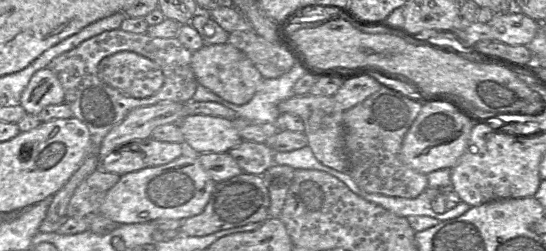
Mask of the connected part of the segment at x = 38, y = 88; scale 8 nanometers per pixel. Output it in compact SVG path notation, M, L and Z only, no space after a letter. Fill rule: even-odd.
M48 68L37 71L21 96L27 114L38 115L49 105L63 104L65 94L58 77Z

